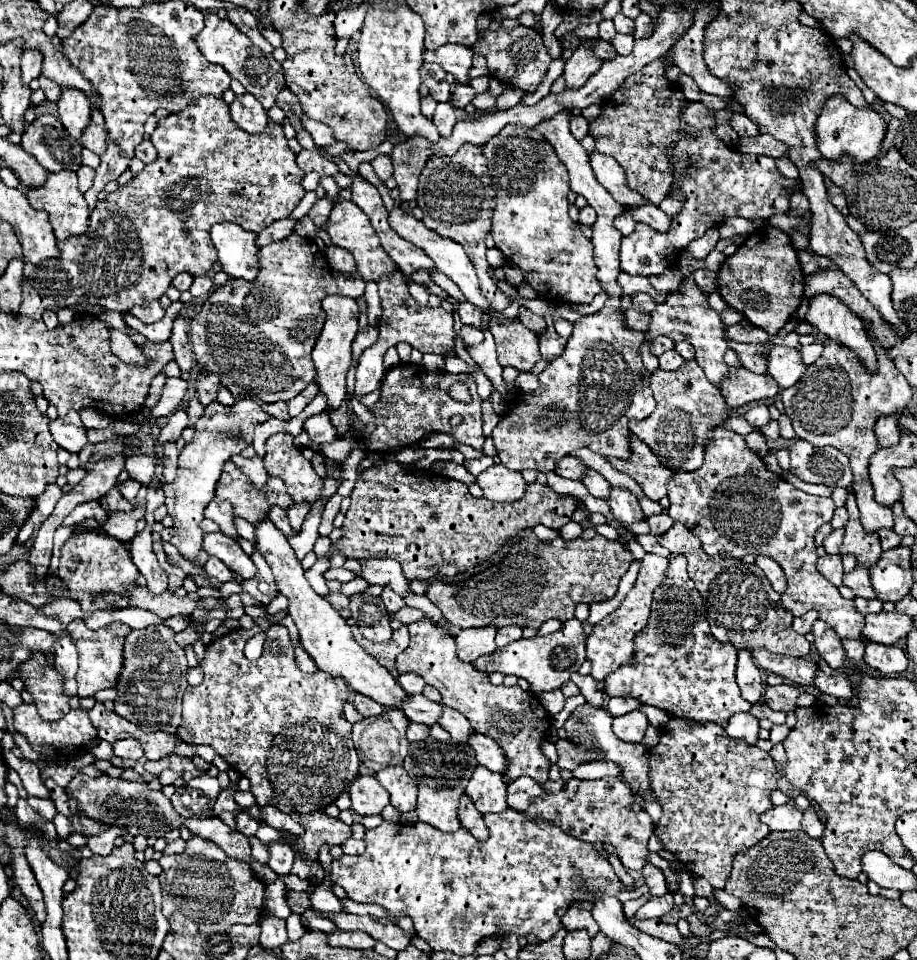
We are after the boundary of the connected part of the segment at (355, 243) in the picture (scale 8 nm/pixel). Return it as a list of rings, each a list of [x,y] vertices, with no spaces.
[[[337,200],[333,210],[331,210],[331,216],[329,216],[329,226],[327,226],[327,234],[331,238],[333,244],[349,250],[355,258],[355,264],[357,264],[357,272],[363,276],[365,282],[377,282],[383,274],[393,274],[397,272],[397,266],[395,262],[389,258],[389,254],[383,250],[383,246],[379,244],[379,238],[377,238],[377,232],[373,230],[369,218],[365,216],[365,212],[355,206],[351,200]]]

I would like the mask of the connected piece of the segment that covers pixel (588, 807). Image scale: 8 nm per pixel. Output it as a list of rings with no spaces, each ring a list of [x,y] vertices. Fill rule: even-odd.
[[[521,776],[517,780],[513,780],[509,786],[507,786],[507,806],[525,814],[527,818],[531,820],[547,820],[555,826],[559,826],[565,834],[571,834],[583,842],[589,842],[589,844],[595,844],[595,842],[611,842],[617,852],[619,852],[619,860],[623,862],[625,868],[631,868],[631,870],[643,870],[643,866],[647,864],[647,842],[653,834],[653,820],[651,816],[641,810],[641,812],[633,812],[631,810],[631,804],[635,802],[635,796],[631,792],[631,788],[625,784],[625,780],[621,778],[601,778],[601,780],[577,780],[577,778],[571,778],[571,780],[547,780],[543,786],[533,782],[533,778],[527,778],[527,776]]]

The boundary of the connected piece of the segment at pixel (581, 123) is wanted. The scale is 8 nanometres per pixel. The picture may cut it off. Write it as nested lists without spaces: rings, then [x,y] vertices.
[[[573,116],[569,120],[571,124],[571,134],[577,138],[577,140],[583,140],[587,136],[587,120],[583,116]]]

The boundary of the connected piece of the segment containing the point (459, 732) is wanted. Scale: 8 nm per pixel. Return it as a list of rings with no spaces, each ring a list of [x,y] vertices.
[[[443,706],[443,712],[441,712],[441,718],[437,720],[437,724],[441,728],[445,728],[451,734],[451,738],[461,740],[461,742],[467,742],[469,734],[473,734],[473,728],[465,720],[465,716],[449,706]]]

